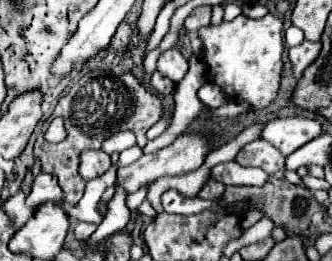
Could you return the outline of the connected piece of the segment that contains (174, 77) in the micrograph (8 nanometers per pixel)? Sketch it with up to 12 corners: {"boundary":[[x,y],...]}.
{"boundary":[[177,49],[159,57],[157,71],[179,83],[187,59]]}

